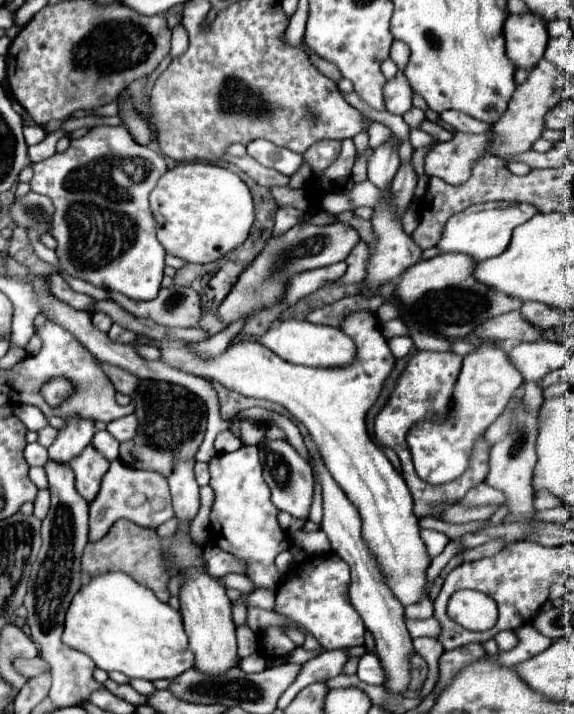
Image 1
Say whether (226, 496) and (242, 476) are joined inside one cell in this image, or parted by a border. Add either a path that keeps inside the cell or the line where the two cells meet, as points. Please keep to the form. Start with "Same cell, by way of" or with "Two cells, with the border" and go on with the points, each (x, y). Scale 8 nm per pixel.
Same cell, by way of (232, 485)

